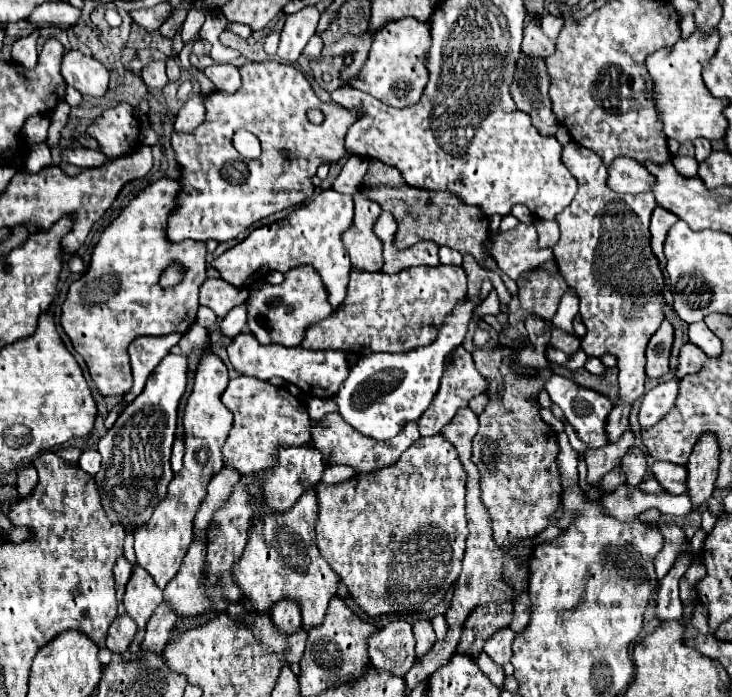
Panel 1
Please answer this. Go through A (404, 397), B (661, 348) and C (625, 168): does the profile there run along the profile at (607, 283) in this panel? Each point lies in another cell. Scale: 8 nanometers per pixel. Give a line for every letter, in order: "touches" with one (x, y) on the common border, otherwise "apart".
A: apart
B: touches (647, 345)
C: touches (620, 192)

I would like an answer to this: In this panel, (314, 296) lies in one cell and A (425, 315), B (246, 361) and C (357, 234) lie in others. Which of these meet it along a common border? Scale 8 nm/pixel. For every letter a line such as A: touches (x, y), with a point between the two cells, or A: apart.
A: touches (310, 324)
B: touches (271, 343)
C: apart

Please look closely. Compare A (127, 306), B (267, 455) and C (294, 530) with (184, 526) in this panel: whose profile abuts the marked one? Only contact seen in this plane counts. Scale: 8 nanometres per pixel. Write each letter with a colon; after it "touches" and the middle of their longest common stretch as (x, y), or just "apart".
A: touches (189, 328)
B: touches (231, 423)
C: apart

